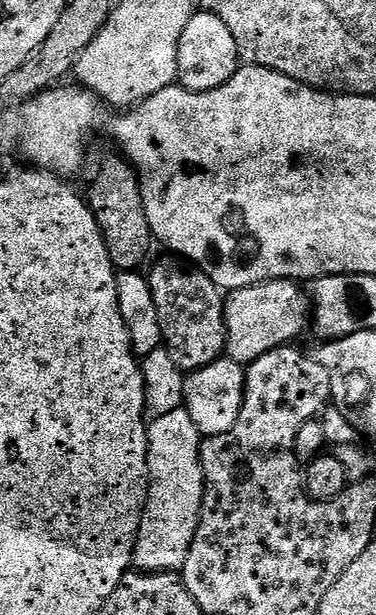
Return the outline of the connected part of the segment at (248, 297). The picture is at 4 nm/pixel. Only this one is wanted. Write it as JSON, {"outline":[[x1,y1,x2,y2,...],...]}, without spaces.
{"outline":[[280,278,270,282,260,282,247,288,228,291,225,300,225,327,227,340,225,354,243,367,248,367,259,356,267,356,280,346,296,343,297,337,311,322,311,302,300,290,296,281]]}

